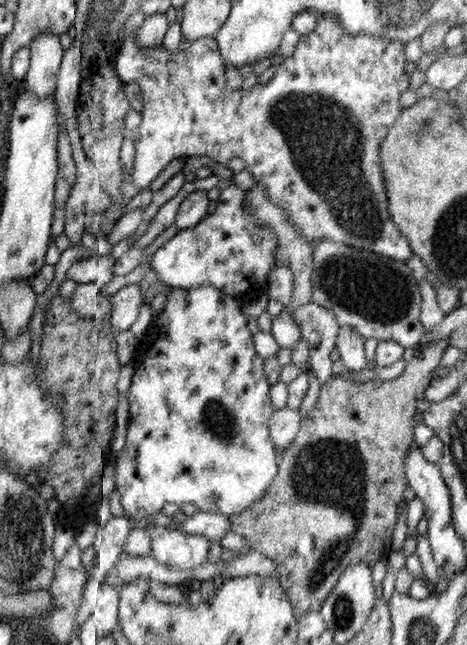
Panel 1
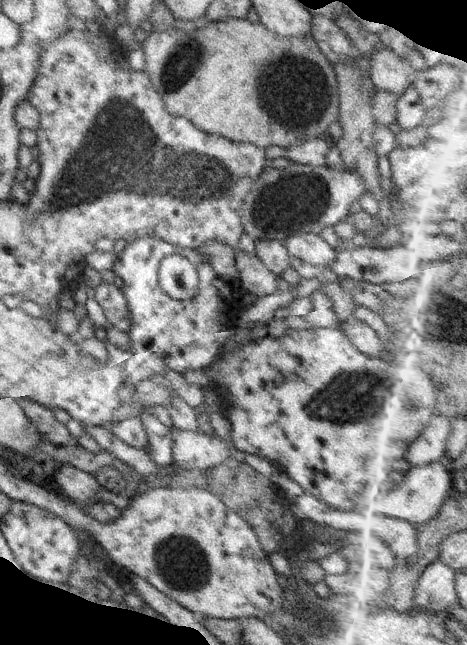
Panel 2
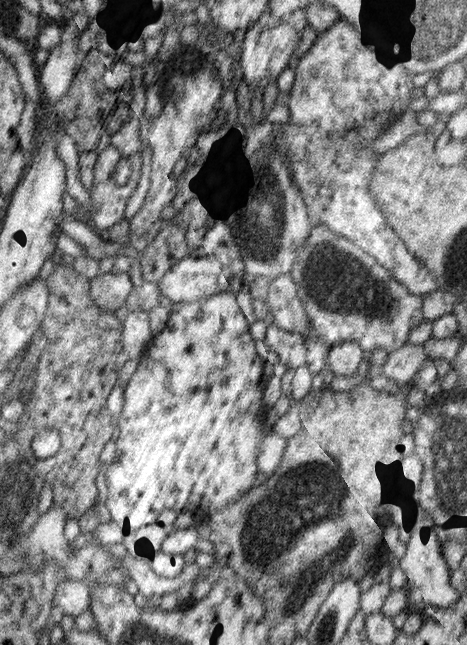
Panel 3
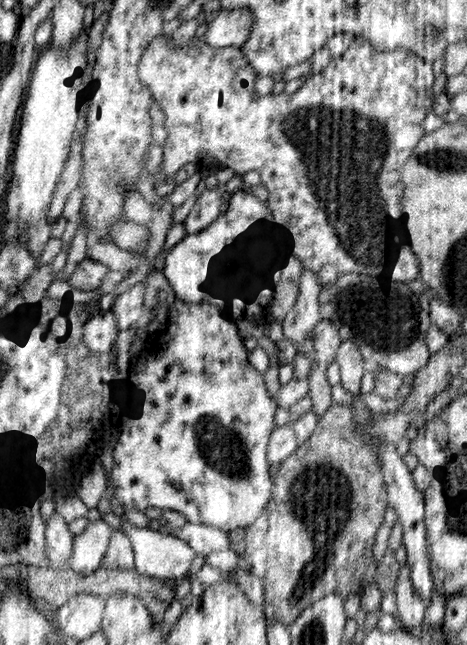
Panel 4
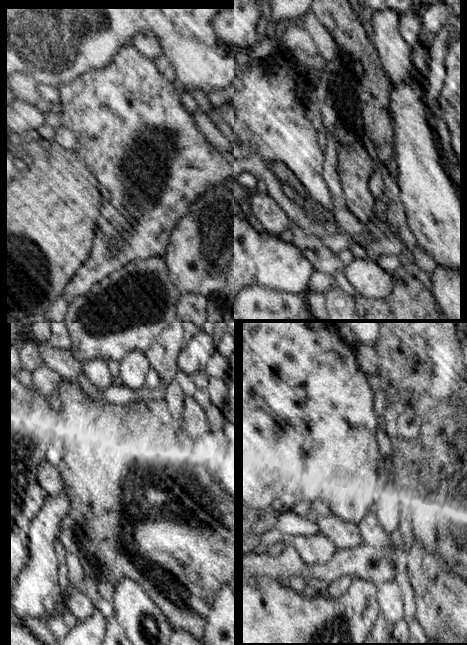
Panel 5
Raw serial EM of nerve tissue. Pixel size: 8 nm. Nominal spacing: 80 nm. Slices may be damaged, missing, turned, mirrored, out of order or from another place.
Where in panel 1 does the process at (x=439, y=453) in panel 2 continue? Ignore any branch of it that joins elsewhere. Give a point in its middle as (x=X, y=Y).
(x=212, y=527)

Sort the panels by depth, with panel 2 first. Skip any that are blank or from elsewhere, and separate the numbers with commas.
2, 4, 1, 5, 3

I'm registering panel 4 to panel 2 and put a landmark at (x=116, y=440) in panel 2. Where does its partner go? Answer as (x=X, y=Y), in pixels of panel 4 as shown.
(x=71, y=267)

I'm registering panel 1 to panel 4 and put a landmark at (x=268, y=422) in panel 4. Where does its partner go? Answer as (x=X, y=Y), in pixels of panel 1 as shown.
(x=270, y=402)

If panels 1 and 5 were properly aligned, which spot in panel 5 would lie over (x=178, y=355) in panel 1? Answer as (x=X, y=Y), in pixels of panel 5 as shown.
(x=311, y=366)

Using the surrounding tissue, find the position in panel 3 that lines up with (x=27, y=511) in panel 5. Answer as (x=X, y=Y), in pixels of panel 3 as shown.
(x=434, y=502)

